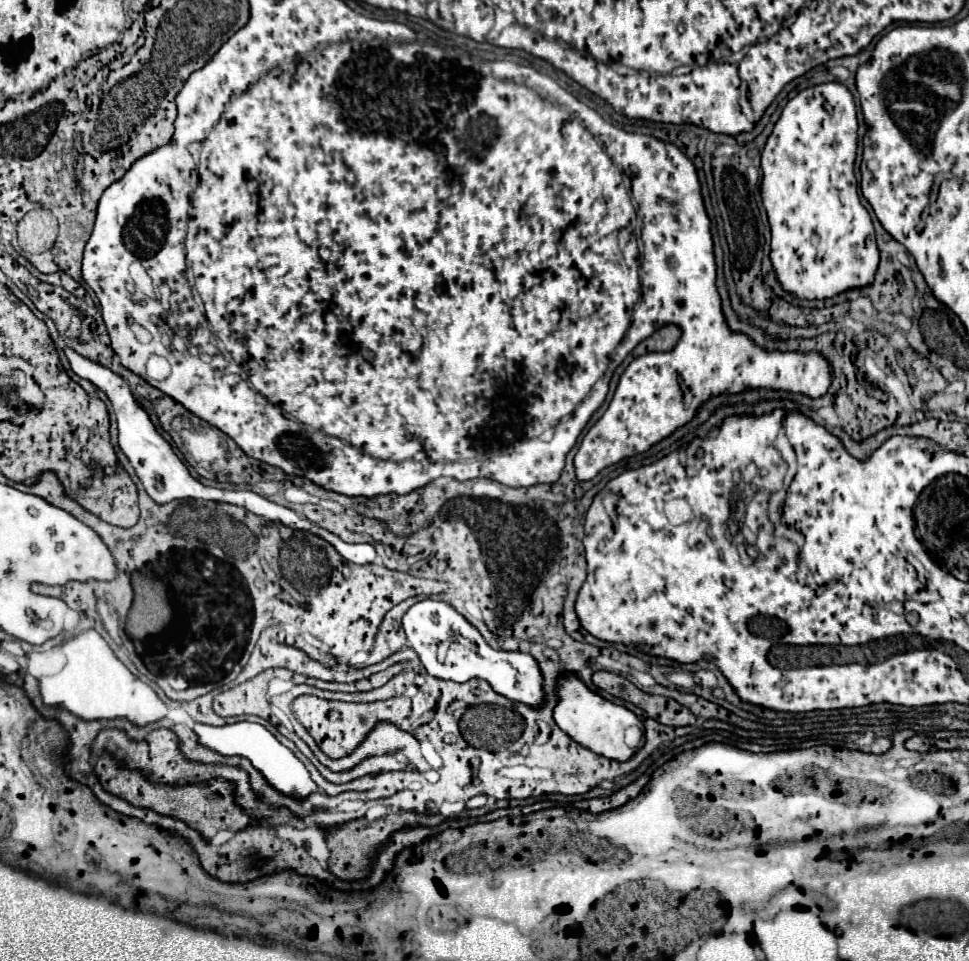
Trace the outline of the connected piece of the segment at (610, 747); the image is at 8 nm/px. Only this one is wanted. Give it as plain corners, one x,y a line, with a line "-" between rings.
574,673
558,675
556,695
558,695
558,703
554,707
554,721
572,741
580,743
582,747
586,747
602,757
616,759
616,761
626,761
634,755
636,749
632,749
624,743
624,731
630,725
642,727
642,721
632,711
628,711
626,707
616,705
616,703
604,699
602,695
590,691
584,685
584,681

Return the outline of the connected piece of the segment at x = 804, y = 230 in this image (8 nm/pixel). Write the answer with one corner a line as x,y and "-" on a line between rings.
832,81
808,87
786,103
762,151
760,195
768,215
772,243
770,261
776,281
798,299
830,299
850,289
872,285
880,263
874,225
860,203
854,175
858,119
852,93

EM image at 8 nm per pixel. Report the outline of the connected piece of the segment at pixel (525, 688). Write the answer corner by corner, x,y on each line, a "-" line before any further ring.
424,599
414,603
402,617
402,627
410,647
418,653
424,669
438,679
464,683
468,679
484,679
498,695
520,701
532,707
542,705
542,673
532,655
522,651
496,651
492,649
478,629
470,625
454,607
444,601

